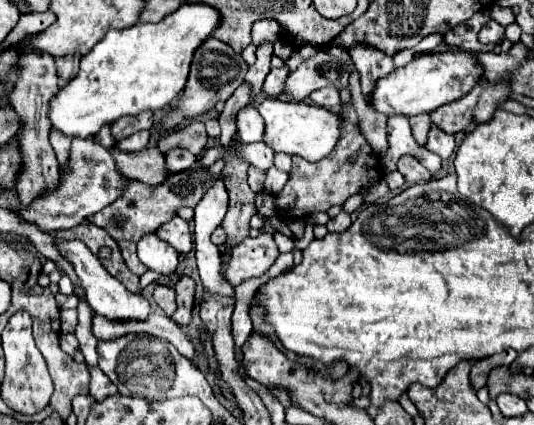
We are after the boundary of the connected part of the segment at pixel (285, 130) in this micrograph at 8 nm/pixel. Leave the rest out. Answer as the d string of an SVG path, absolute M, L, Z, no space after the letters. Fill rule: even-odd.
M263 99L257 105L259 113L265 119L265 143L273 151L283 151L289 155L301 155L307 161L323 159L331 153L339 139L339 125L343 121L341 115L323 109L319 105L309 103L295 103L295 101L281 101L281 99Z

